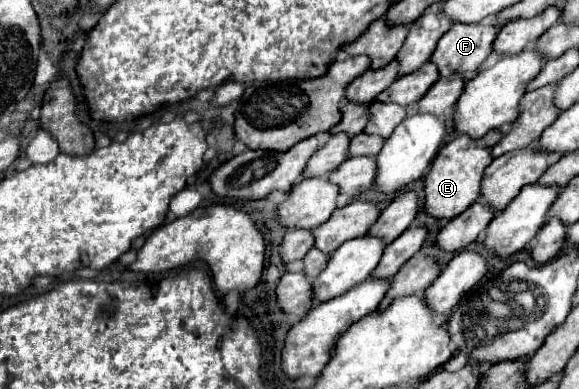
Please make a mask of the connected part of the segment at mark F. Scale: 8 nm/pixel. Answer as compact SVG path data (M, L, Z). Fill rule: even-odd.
M453 23L453 27L439 39L431 61L437 65L441 77L475 71L491 53L495 35L495 25Z

